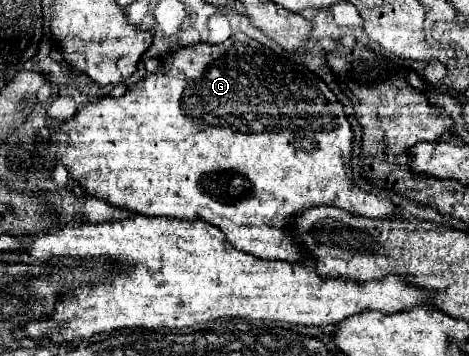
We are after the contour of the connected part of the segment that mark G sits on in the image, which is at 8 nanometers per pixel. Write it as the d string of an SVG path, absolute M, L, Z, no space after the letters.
M242 32L230 36L222 44L200 42L194 46L176 48L176 52L172 52L172 56L168 56L164 60L164 66L158 74L146 76L142 82L138 82L134 88L130 88L122 98L102 98L98 102L86 104L82 110L76 112L76 116L72 120L62 122L60 130L54 132L50 140L52 140L52 146L42 146L40 156L48 164L54 164L56 160L60 160L68 168L70 178L74 178L86 194L98 196L114 206L124 206L124 208L128 208L136 214L144 214L144 216L164 216L164 218L180 218L180 220L198 220L200 218L204 222L218 226L234 248L254 254L264 260L286 260L286 262L302 262L306 266L314 266L312 254L304 246L302 246L302 250L298 250L298 246L294 246L294 238L290 238L290 230L286 230L286 222L290 222L290 218L294 218L294 214L300 214L302 210L318 208L318 206L336 206L336 208L348 210L352 214L368 216L368 218L378 218L378 216L394 218L398 212L396 204L390 198L384 198L384 196L378 196L372 192L364 192L362 188L358 188L356 180L352 178L350 160L352 160L354 130L344 112L342 102L328 88L328 84L320 76L310 72L306 66L302 66L286 56L276 54L272 48L266 48L264 44L248 38Z

